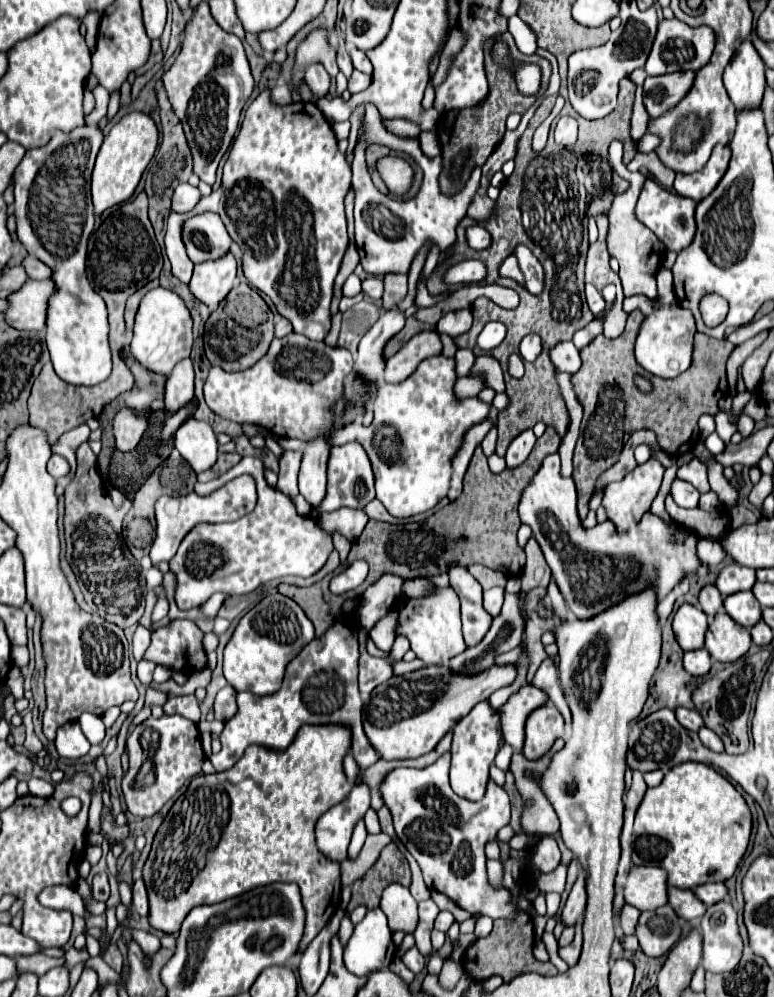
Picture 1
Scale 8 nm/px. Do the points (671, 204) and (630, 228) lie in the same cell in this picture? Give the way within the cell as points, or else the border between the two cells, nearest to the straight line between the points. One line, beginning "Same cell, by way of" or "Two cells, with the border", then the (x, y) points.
Two cells, with the border (636, 205), (633, 216), (636, 216), (636, 219), (650, 231), (653, 231), (656, 237), (659, 237), (660, 241), (664, 242), (665, 246)

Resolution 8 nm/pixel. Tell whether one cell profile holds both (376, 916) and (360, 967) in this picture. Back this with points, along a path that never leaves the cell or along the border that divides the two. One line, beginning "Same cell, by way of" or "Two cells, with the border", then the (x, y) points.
Same cell, by way of (375, 942)

